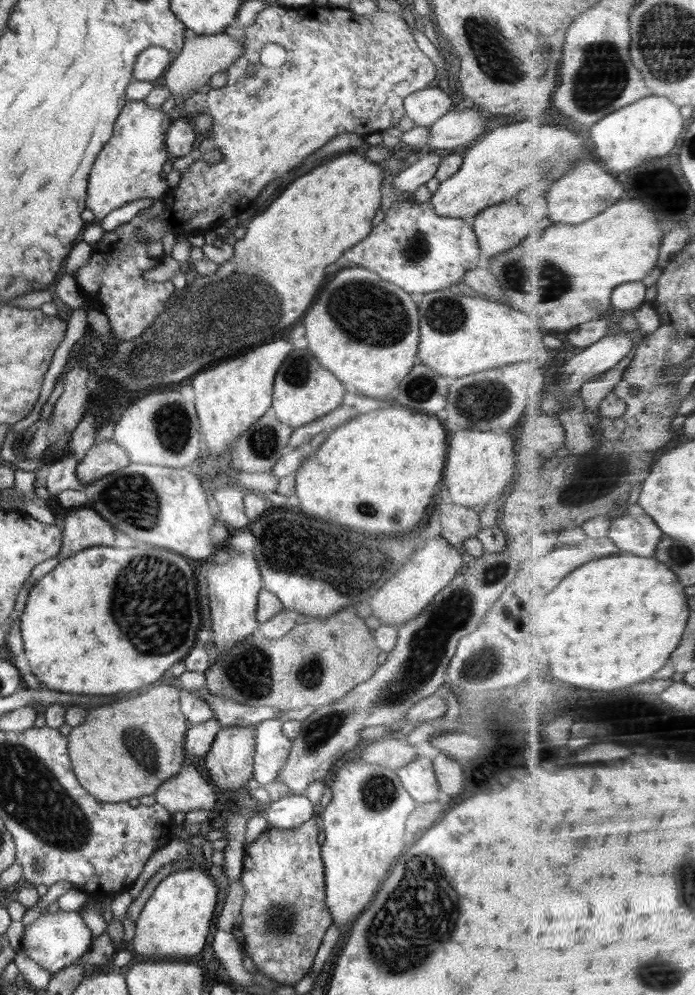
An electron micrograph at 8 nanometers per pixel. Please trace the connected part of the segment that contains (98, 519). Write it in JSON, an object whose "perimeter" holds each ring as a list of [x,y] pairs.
{"perimeter":[[[89,505],[72,508],[64,518],[62,526],[62,544],[58,555],[59,561],[66,560],[91,546],[114,546],[115,529]]]}

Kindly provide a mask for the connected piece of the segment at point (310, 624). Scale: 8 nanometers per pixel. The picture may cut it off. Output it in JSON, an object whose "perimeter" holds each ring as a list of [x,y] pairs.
{"perimeter":[[[354,606],[354,608],[343,608],[336,614],[326,616],[326,618],[320,620],[316,617],[309,618],[306,624],[294,626],[294,628],[290,630],[290,633],[282,636],[282,638],[265,638],[262,637],[262,634],[257,630],[252,633],[252,635],[246,637],[244,641],[239,642],[230,650],[227,650],[227,652],[223,652],[218,655],[216,659],[212,659],[213,662],[207,671],[204,672],[206,677],[206,690],[214,694],[214,696],[230,698],[230,700],[234,700],[234,702],[238,702],[239,704],[246,704],[250,707],[272,707],[278,709],[278,711],[300,710],[307,706],[318,708],[336,702],[340,698],[346,696],[357,684],[366,682],[378,668],[378,661],[376,661],[376,658],[378,658],[378,654],[380,654],[381,650],[376,646],[373,633],[368,629],[365,619],[364,616],[358,618],[357,609],[356,606]]]}

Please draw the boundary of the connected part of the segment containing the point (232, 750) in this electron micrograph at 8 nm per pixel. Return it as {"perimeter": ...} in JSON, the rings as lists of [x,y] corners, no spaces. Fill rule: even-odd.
{"perimeter":[[[250,725],[221,728],[216,733],[210,750],[204,755],[204,768],[208,769],[209,779],[217,789],[230,790],[232,793],[253,778],[255,744],[255,727]]]}

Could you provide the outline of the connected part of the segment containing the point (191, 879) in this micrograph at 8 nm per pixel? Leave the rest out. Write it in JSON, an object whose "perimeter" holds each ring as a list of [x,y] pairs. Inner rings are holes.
{"perimeter":[[[196,868],[170,873],[154,889],[135,922],[134,950],[148,958],[196,956],[202,952],[210,934],[210,924],[218,900],[218,888],[211,875]]]}

